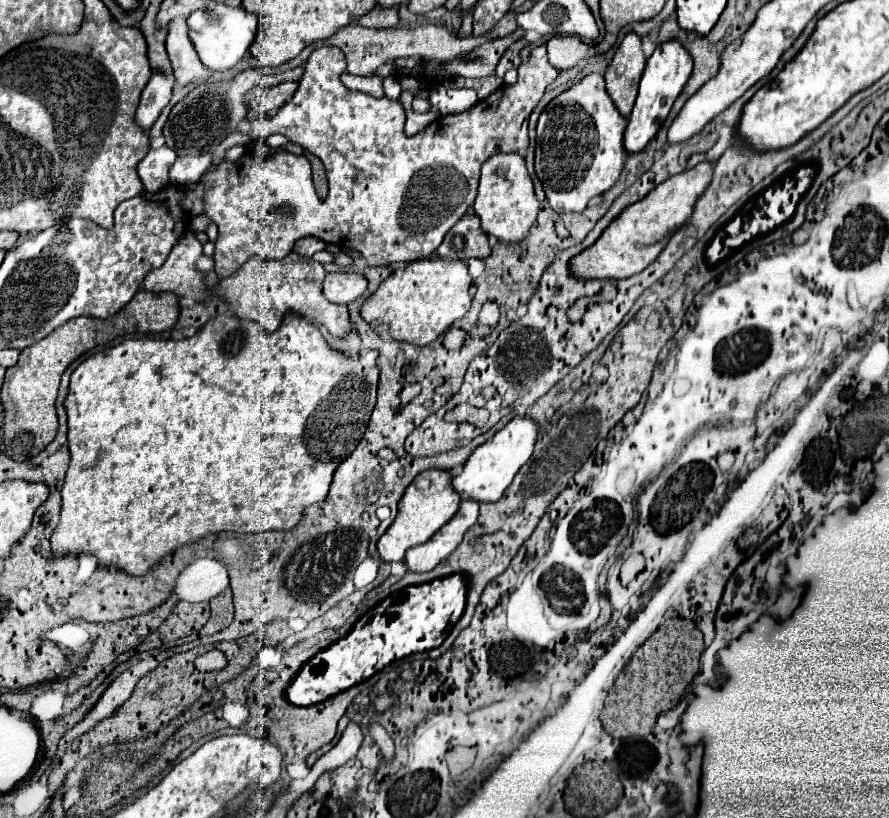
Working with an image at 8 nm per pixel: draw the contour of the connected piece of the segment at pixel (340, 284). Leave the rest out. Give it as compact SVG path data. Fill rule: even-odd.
M331 272L325 276L323 292L335 304L349 304L363 296L367 290L367 280L361 274L351 272Z

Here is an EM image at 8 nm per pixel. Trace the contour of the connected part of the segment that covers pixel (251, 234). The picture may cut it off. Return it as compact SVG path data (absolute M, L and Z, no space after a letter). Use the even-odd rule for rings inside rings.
M317 48L305 64L305 74L299 80L301 88L297 90L297 96L293 96L285 108L271 116L271 126L277 128L277 134L285 132L291 142L301 144L323 160L329 180L329 194L325 202L321 202L315 194L309 160L304 155L297 156L283 150L265 160L246 152L236 164L223 162L203 176L203 182L207 184L205 214L219 228L219 238L215 242L215 272L219 278L229 278L253 256L261 256L265 260L285 258L293 244L303 236L315 236L339 248L357 250L367 260L367 266L389 266L429 256L443 242L449 228L453 228L457 220L463 218L463 214L473 206L479 172L489 156L497 152L527 150L529 116L543 98L545 88L557 78L547 56L531 56L527 62L519 64L519 78L513 86L503 84L497 92L485 100L479 100L473 108L461 114L441 116L425 130L407 138L403 134L403 106L387 98L377 100L369 94L345 88L341 82L343 66L347 66L347 60L339 48ZM279 208L291 208L291 212L281 214Z

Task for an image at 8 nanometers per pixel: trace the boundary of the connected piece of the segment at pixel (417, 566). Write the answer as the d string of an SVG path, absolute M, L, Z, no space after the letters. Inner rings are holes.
M461 500L457 514L445 526L441 526L439 532L435 532L425 544L407 550L405 554L407 570L411 572L433 570L459 546L463 534L477 522L477 516L479 516L479 504L473 504L473 500Z

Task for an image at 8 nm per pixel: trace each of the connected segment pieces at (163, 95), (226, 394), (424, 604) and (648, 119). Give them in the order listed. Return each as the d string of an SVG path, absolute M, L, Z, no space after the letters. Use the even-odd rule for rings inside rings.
M153 72L137 108L135 122L139 128L149 130L155 124L161 110L171 100L171 90L173 90L173 76L161 76L161 72Z
M219 314L211 318L193 338L125 340L113 348L93 354L71 374L69 396L65 400L69 418L71 462L61 490L61 520L51 534L53 558L69 554L93 554L99 560L101 568L117 568L133 576L143 576L151 570L151 566L157 566L177 548L191 544L207 534L227 530L241 534L291 530L301 522L301 516L305 516L305 508L327 498L339 462L343 462L355 450L367 430L379 380L379 368L375 364L377 356L377 350L363 350L357 358L335 352L327 346L321 332L313 324L293 314L289 314L273 334L261 328L243 328L241 320L235 320L233 324L233 318L229 318L229 314Z
M461 572L393 592L367 614L363 614L347 636L321 650L301 668L301 672L293 678L291 686L285 692L287 700L295 706L311 706L323 702L371 678L389 662L401 660L415 652L437 648L447 638L453 624L461 618L467 592L469 576Z
M665 42L657 46L653 56L647 60L647 66L645 66L645 72L639 84L639 94L637 94L637 100L629 116L627 130L625 130L625 152L627 154L639 154L655 140L673 102L677 100L683 86L687 84L691 70L693 70L693 60L679 42Z

